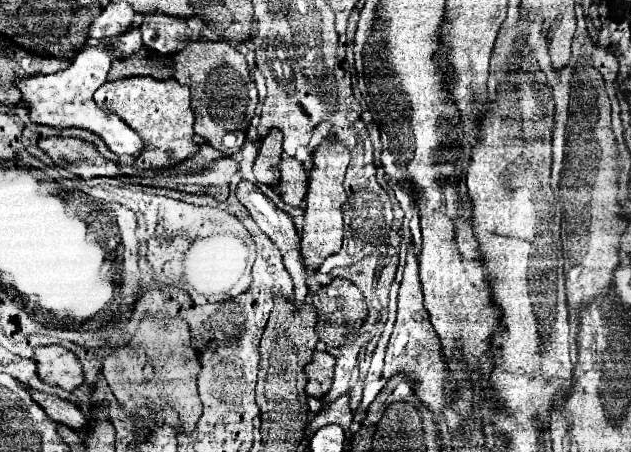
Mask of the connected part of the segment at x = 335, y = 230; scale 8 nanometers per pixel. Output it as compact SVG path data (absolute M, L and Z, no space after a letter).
M329 134L311 156L311 170L307 172L307 196L305 196L305 222L301 236L301 254L309 270L317 270L323 258L339 252L343 240L343 206L347 202L347 192L343 188L345 168L349 164L349 148L339 140L337 134Z

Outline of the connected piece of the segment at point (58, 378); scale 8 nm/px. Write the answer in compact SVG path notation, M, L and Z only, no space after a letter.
M59 344L35 348L35 362L39 378L51 386L75 390L85 380L77 356Z

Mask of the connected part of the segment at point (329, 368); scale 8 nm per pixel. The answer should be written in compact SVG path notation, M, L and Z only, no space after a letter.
M313 352L313 360L307 364L305 374L309 376L305 392L313 398L323 398L327 390L331 388L331 378L333 378L333 366L335 358L329 352Z

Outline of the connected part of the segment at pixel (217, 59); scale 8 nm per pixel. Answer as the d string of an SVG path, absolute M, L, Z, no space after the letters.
M189 42L181 52L173 54L169 60L173 64L175 74L173 78L179 84L185 84L191 88L191 108L195 114L195 134L201 136L205 142L209 142L215 150L223 154L237 154L243 148L245 142L245 126L249 126L251 116L255 114L255 104L257 104L257 90L253 86L253 80L247 70L245 56L239 54L235 48L229 46L229 42Z

